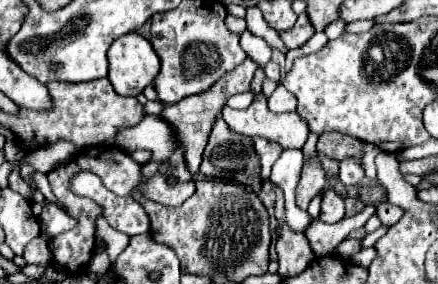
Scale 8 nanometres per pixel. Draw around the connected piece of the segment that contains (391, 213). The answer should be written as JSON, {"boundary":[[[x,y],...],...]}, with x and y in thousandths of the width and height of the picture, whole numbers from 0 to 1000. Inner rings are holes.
{"boundary":[[[868,718],[868,732],[863,732],[863,768],[872,775],[872,789],[881,789],[881,796],[895,796],[895,789],[904,789],[913,768],[922,761],[922,739],[913,739],[909,725],[895,725],[895,718]]]}

